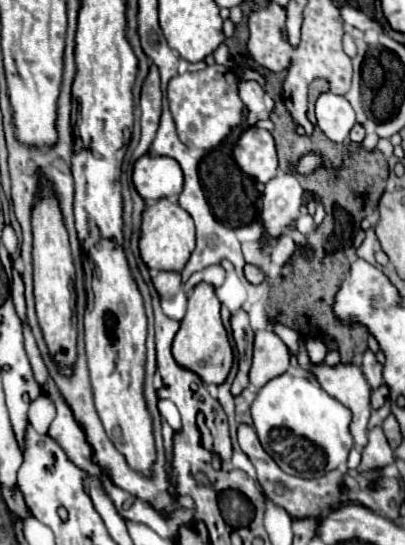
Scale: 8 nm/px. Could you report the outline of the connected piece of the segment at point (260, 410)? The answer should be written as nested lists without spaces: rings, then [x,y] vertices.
[[[281,374],[267,382],[251,406],[253,428],[265,452],[277,466],[299,478],[319,478],[347,462],[353,438],[349,432],[351,410],[299,374]]]

